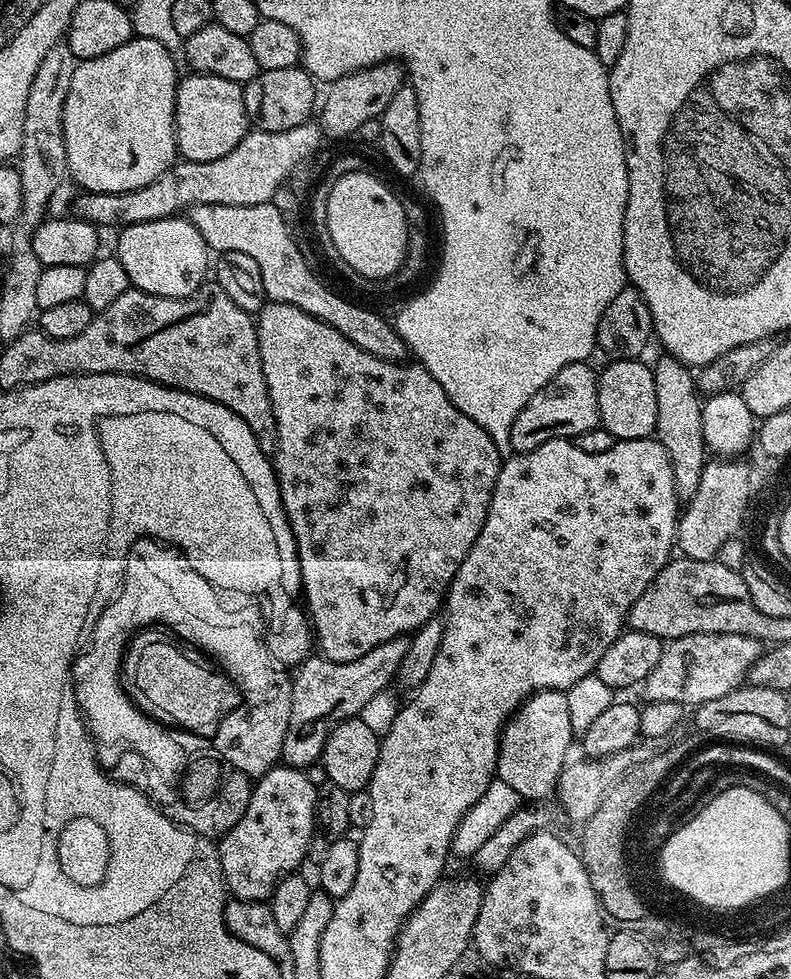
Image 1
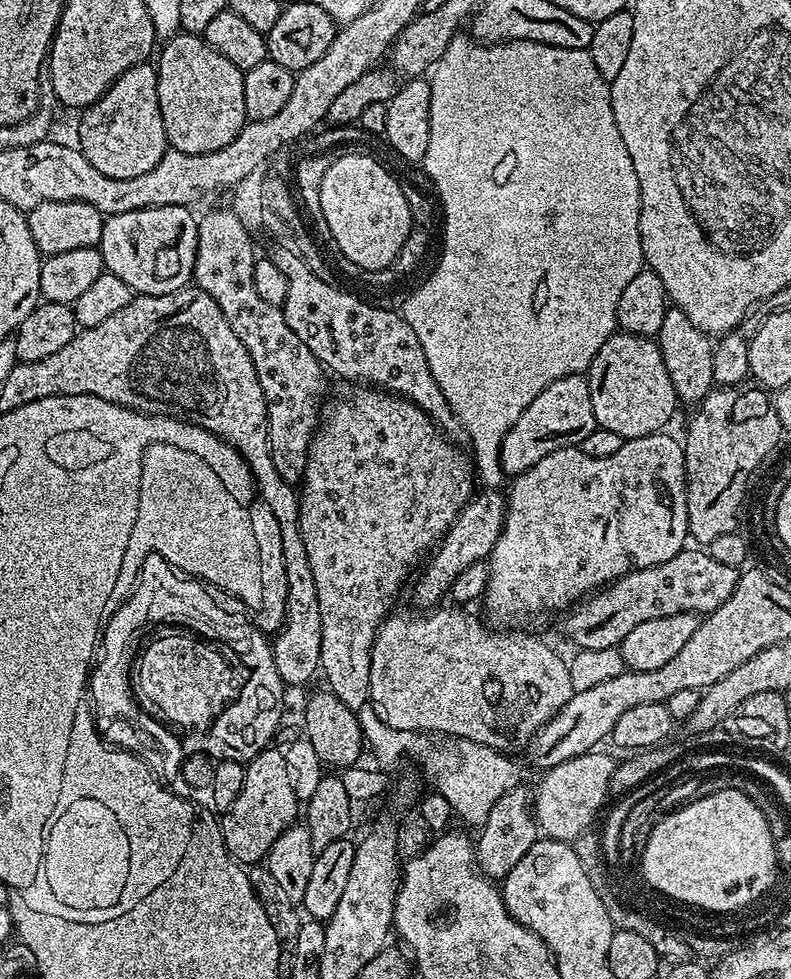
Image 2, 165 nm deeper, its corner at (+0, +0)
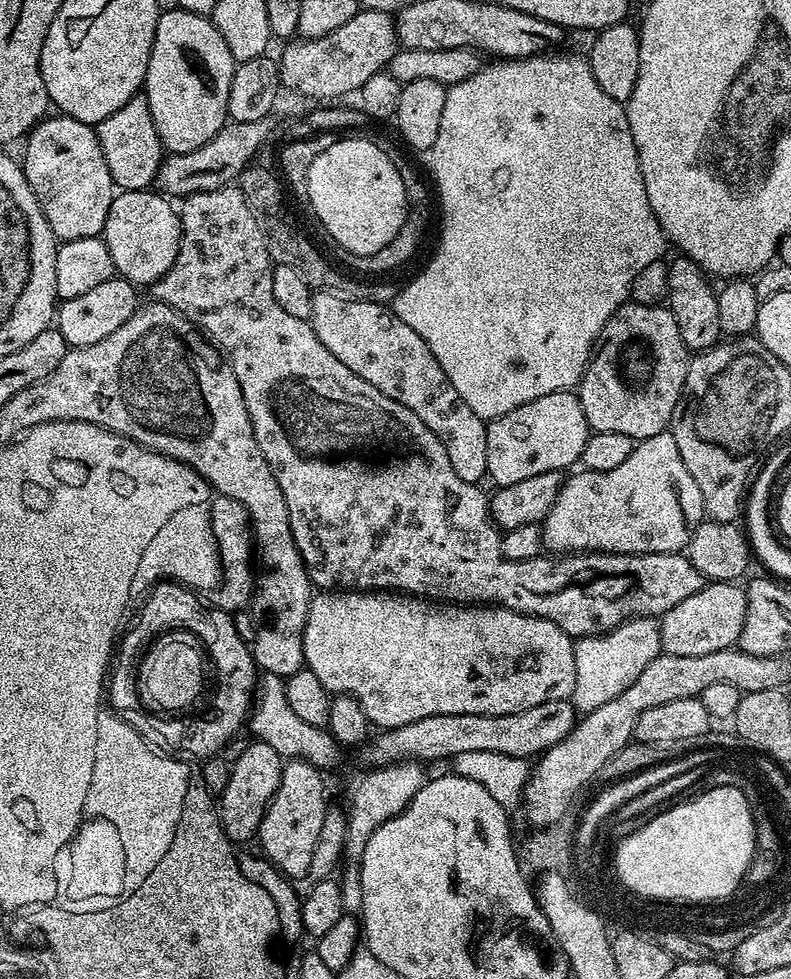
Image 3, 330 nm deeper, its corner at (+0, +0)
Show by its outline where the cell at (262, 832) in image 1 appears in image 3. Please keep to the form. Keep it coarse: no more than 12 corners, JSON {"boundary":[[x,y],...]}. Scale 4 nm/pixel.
{"boundary":[[252,742],[218,796],[229,840],[253,839],[285,761]]}

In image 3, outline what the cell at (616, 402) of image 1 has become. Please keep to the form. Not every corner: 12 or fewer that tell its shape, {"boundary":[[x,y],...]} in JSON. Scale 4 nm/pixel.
{"boundary":[[626,302],[578,385],[589,429],[669,431],[690,359],[672,311]]}

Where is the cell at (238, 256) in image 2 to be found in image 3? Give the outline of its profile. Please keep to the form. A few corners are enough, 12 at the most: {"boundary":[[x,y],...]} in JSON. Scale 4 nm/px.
{"boundary":[[239,187],[151,299],[217,348],[320,590],[598,636],[679,552],[508,560],[483,487],[274,302]]}

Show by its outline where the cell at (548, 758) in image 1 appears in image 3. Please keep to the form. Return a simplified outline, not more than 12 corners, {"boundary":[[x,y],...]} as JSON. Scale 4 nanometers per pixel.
{"boundary":[[320,590],[304,663],[369,725],[566,700],[573,637],[499,606]]}

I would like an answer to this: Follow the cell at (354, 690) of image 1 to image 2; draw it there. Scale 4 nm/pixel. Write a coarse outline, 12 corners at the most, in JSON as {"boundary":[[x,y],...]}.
{"boundary":[[477,491],[431,553],[411,607],[435,610],[504,533],[503,491]]}

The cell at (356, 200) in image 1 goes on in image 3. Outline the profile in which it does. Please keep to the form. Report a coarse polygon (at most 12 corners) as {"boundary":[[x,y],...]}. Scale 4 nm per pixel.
{"boundary":[[375,139],[310,162],[311,215],[351,254],[393,242],[405,177]]}

